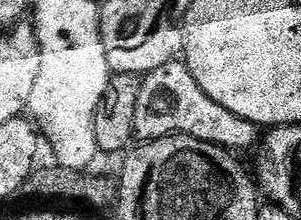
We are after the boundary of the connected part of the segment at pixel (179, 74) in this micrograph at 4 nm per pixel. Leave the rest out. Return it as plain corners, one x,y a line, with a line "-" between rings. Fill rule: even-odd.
175,61
160,65
160,69
152,69
141,76
140,97
136,101
136,117
134,118
134,139
143,143
169,135
196,137
196,141
208,141
208,145
216,145
231,153
257,148
260,143
260,128
252,121
244,121
236,117
236,113
228,113
224,105
216,105
212,97
196,85
185,62

